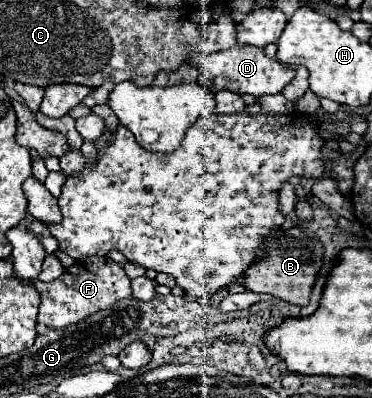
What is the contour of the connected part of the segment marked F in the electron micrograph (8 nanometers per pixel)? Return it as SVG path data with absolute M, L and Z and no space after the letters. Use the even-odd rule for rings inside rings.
M89 256L83 260L77 260L73 266L65 268L65 272L53 280L53 282L33 282L35 290L41 294L41 306L39 306L39 324L47 328L67 328L71 324L77 324L91 314L109 308L121 298L131 296L131 280L125 274L123 266L113 262L111 258L103 256Z

